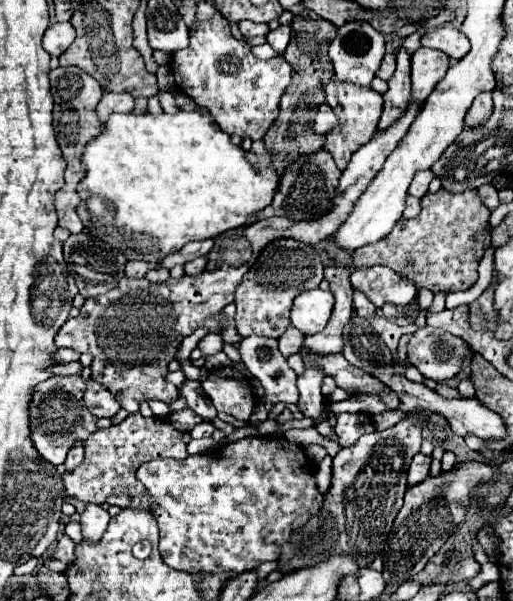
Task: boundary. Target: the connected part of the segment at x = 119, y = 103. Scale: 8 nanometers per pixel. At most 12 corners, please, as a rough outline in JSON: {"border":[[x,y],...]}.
{"border":[[104,92],[96,106],[100,122],[110,112],[132,112],[130,92]]}

